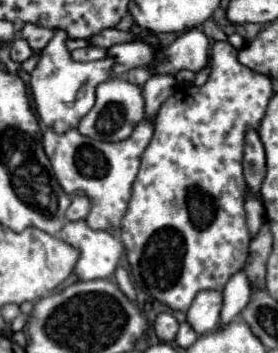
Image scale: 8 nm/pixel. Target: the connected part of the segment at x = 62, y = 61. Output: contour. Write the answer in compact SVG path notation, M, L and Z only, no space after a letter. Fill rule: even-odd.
M58 29L52 41L40 51L40 59L34 71L30 73L30 89L36 113L40 121L48 129L54 129L56 133L66 133L66 129L74 129L80 123L80 119L94 107L96 87L112 77L112 67L114 67L114 57L104 57L100 61L90 61L90 63L74 61L66 47L66 41L68 41L66 31ZM82 83L88 83L88 89L82 97L78 97L78 89Z

